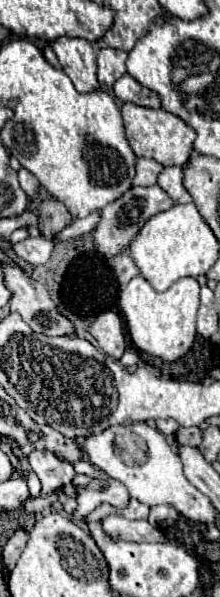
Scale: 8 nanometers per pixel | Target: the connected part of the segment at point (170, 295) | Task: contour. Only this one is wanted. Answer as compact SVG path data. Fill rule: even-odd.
M142 276L132 278L120 292L120 312L136 348L150 356L158 356L164 362L176 362L186 356L196 338L198 296L200 284L196 278L180 278L166 292L156 292Z

